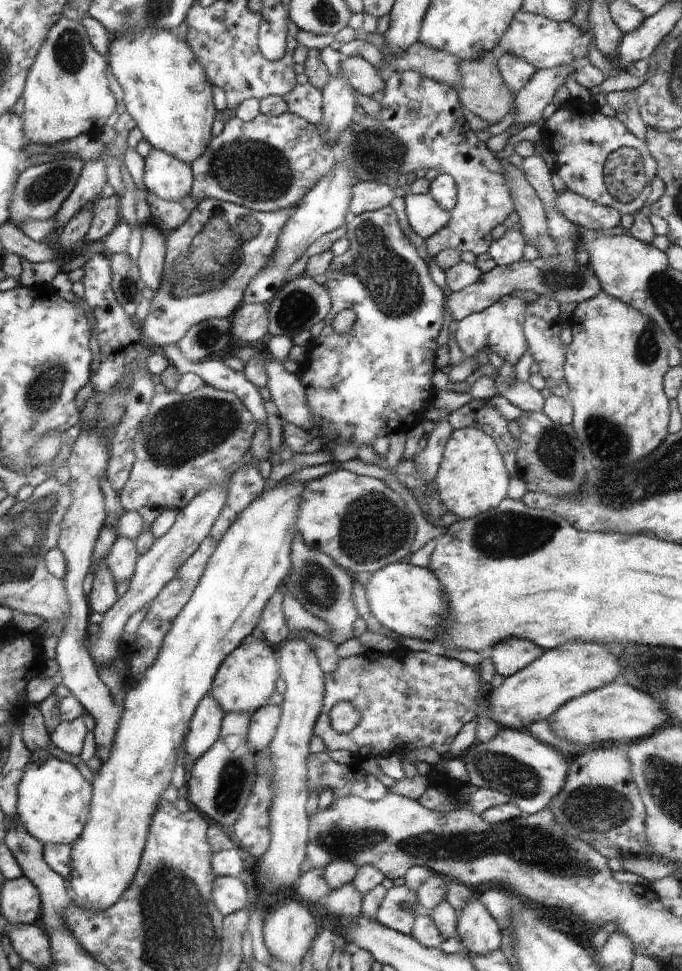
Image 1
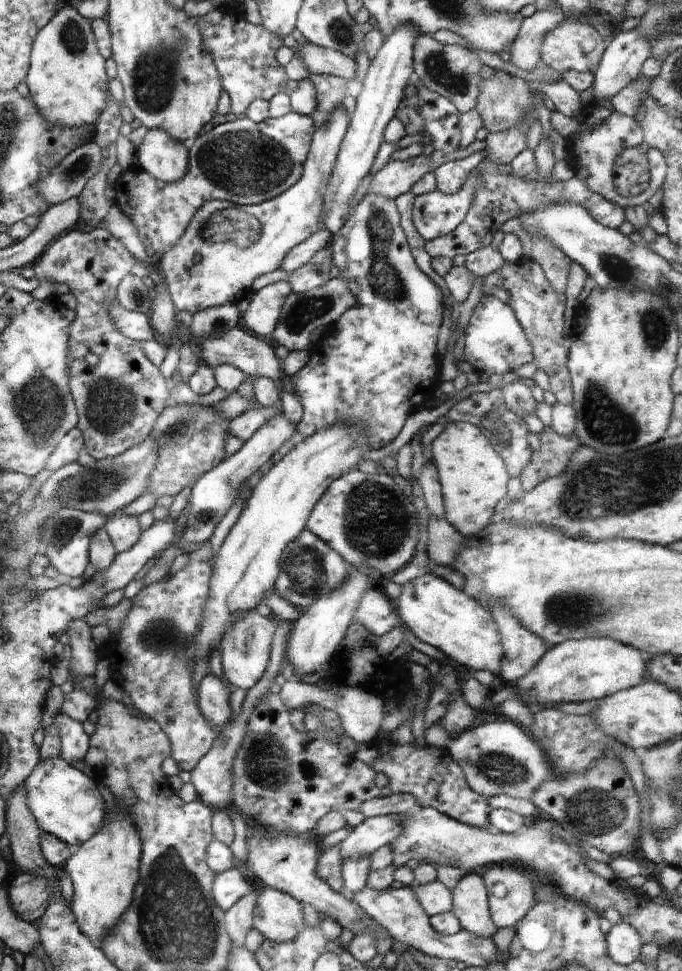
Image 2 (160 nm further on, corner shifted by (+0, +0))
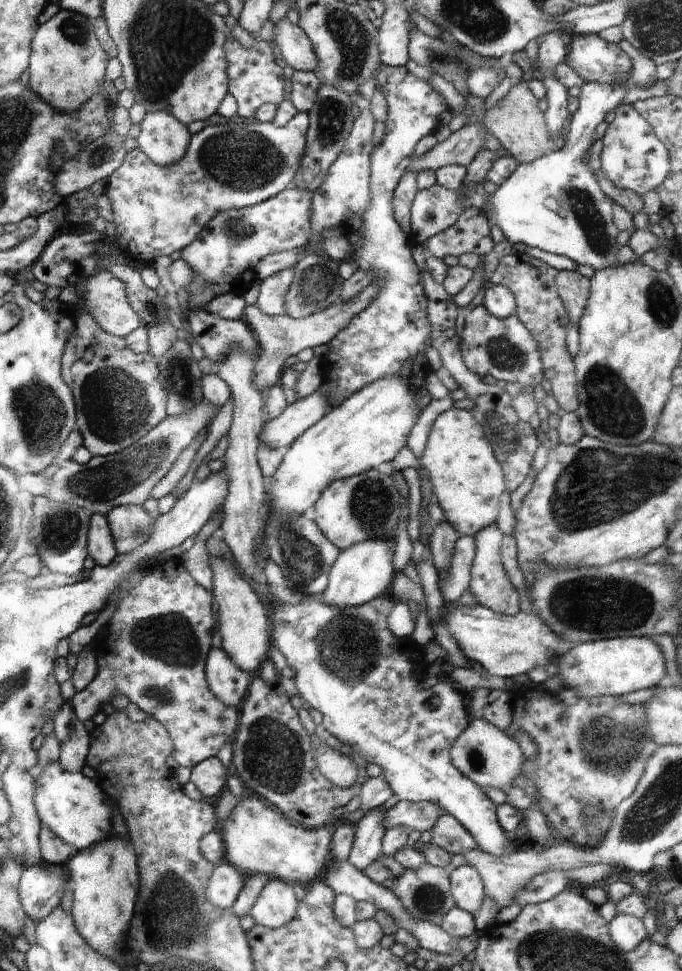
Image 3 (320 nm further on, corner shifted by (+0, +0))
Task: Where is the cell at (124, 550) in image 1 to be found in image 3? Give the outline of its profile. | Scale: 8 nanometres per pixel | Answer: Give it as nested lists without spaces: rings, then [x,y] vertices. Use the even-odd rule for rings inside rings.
[[[142,505],[115,506],[108,513],[108,524],[118,554],[132,552],[144,544],[154,522]]]

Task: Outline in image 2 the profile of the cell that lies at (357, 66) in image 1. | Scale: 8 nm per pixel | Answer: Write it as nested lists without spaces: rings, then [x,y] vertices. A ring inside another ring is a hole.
[[[308,41],[294,45],[295,57],[299,58],[311,75],[336,75],[346,80],[356,76],[356,61],[338,51],[319,47]]]

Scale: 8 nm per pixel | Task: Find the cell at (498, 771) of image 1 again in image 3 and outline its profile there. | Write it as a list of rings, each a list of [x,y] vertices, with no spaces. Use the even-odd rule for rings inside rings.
[[[474,718],[470,719],[464,732],[453,742],[450,756],[452,764],[480,788],[491,786],[505,791],[514,786],[516,778],[520,778],[519,772],[525,761],[518,743],[507,731],[500,730],[485,720]]]

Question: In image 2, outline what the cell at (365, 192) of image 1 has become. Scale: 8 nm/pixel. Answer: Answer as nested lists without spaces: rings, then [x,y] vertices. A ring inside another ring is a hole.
[[[419,155],[409,160],[390,161],[375,174],[367,194],[370,191],[395,199],[411,190],[413,184],[430,169],[430,155]]]

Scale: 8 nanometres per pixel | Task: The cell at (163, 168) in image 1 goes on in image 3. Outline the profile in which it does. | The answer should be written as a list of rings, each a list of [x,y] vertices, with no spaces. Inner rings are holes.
[[[166,108],[145,114],[137,141],[137,147],[161,165],[184,158],[191,143],[188,128]]]

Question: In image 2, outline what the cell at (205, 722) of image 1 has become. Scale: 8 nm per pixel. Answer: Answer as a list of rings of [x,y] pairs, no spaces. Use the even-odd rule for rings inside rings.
[[[208,671],[202,678],[200,684],[199,709],[215,725],[224,727],[233,716],[230,708],[230,690],[228,689],[228,686],[232,685],[224,676],[216,676],[211,671]]]

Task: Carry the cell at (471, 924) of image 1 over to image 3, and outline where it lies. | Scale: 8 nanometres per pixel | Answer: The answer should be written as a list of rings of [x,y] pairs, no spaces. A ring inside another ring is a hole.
[[[462,864],[458,868],[450,869],[449,879],[456,906],[473,916],[486,895],[478,871],[472,865]]]

